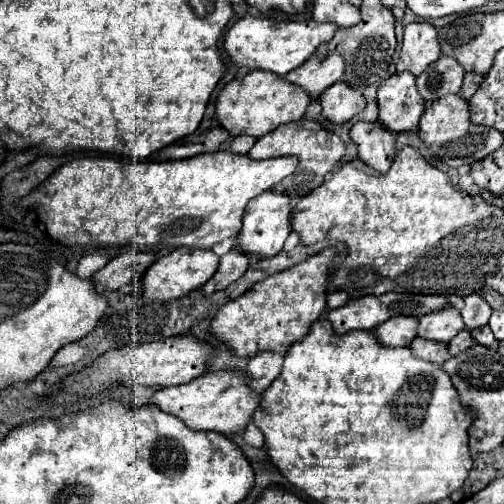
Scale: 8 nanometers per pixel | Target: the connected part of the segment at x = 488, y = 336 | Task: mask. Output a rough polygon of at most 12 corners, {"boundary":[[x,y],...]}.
{"boundary":[[488,325],[474,329],[474,337],[480,345],[496,343],[494,333]]}

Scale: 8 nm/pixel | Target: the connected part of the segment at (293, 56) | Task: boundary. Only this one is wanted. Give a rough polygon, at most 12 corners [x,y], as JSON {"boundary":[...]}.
{"boundary":[[244,15],[224,49],[278,75],[334,37],[334,23]]}

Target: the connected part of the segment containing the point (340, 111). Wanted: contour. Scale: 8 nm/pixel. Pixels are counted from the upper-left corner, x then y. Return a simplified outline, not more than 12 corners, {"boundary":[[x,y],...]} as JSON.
{"boundary":[[336,81],[320,95],[326,119],[342,123],[366,107],[360,89]]}

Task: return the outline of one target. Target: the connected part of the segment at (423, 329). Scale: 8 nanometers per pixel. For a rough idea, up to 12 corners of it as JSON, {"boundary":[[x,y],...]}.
{"boundary":[[454,305],[420,317],[418,337],[448,343],[462,329]]}

